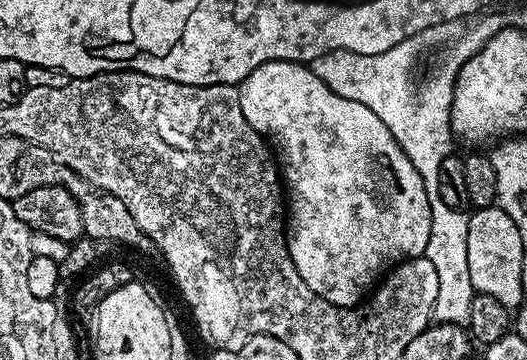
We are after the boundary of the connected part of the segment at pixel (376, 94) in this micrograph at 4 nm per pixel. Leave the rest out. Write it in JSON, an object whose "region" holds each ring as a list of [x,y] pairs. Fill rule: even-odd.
{"region":[[[480,22],[453,42],[448,42],[452,38],[448,30],[451,29],[447,25],[431,26],[421,34],[410,36],[394,44],[394,48],[386,48],[386,52],[378,52],[374,56],[345,50],[326,52],[312,61],[310,69],[314,76],[318,76],[318,80],[322,80],[322,84],[338,92],[338,96],[346,96],[346,100],[358,100],[358,104],[366,104],[366,108],[370,108],[370,112],[374,112],[374,116],[378,116],[378,120],[382,120],[382,124],[390,128],[390,136],[394,136],[410,164],[414,164],[418,176],[422,176],[432,213],[430,244],[426,244],[423,257],[428,258],[438,272],[438,300],[434,300],[432,316],[437,323],[467,327],[470,304],[477,295],[470,284],[470,267],[466,264],[468,214],[463,210],[450,208],[450,204],[442,200],[436,187],[436,177],[442,160],[446,160],[446,156],[454,150],[452,89],[456,83],[456,74],[462,64],[466,64],[466,60],[477,54],[481,46],[492,37],[494,26],[488,22]],[[431,46],[444,46],[444,51],[428,78],[422,79],[416,88],[416,50],[428,50]]]}

